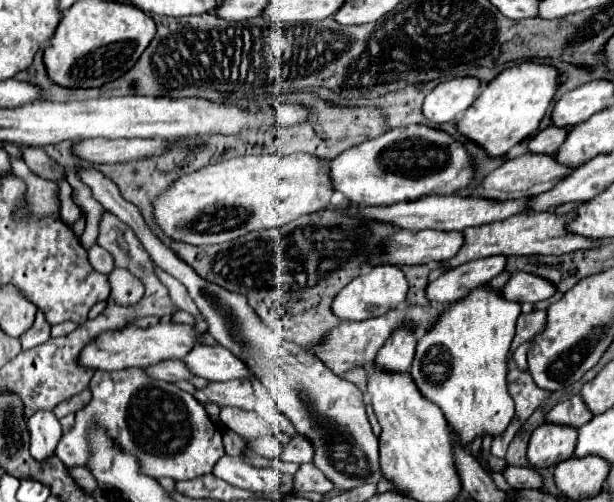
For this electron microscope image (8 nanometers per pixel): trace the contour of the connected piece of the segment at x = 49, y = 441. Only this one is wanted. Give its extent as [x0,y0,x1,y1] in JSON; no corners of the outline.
[28,412,62,462]

